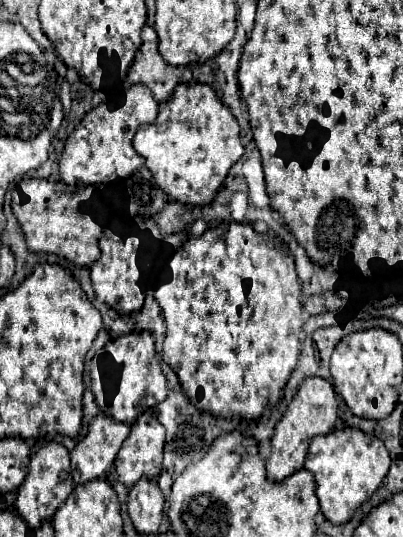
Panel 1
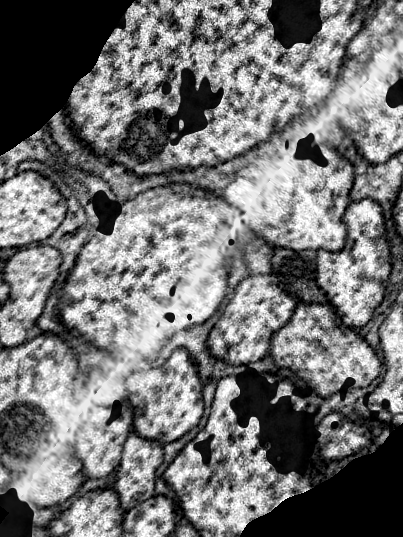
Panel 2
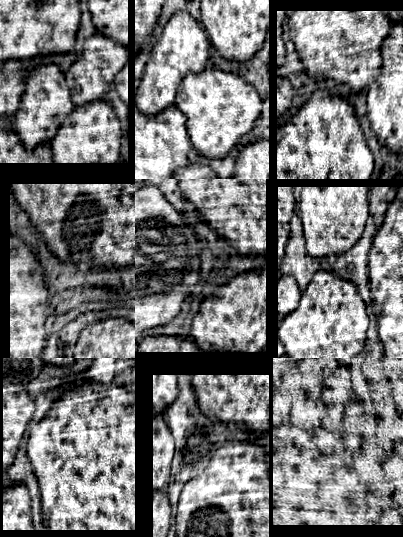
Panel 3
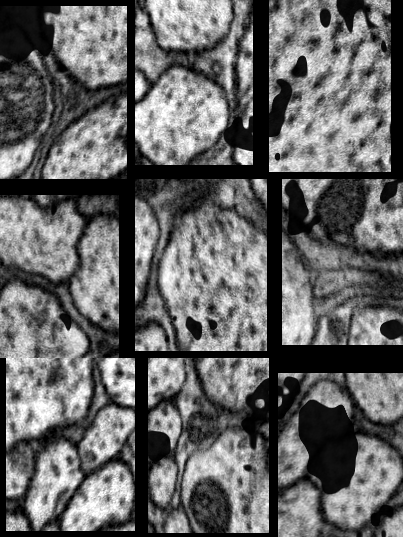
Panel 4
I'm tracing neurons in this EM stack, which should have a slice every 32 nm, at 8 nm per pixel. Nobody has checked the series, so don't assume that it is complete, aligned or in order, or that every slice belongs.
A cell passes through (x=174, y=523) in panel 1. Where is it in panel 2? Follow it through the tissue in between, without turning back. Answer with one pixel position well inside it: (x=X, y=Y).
(x=15, y=402)

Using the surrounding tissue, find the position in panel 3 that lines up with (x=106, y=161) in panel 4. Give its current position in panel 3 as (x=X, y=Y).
(x=253, y=335)

